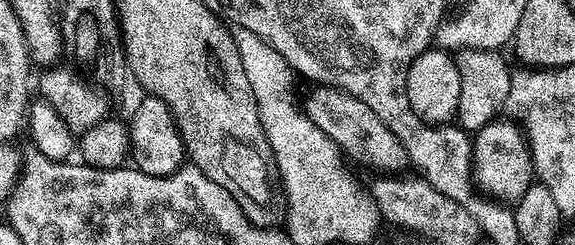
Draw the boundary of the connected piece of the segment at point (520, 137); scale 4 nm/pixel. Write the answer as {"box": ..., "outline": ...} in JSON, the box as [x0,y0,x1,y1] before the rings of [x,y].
{"box":[472,117,535,205],"outline":[[[498,117],[472,136],[473,182],[481,195],[504,205],[515,205],[535,182],[533,158],[524,132],[513,122]]]}

